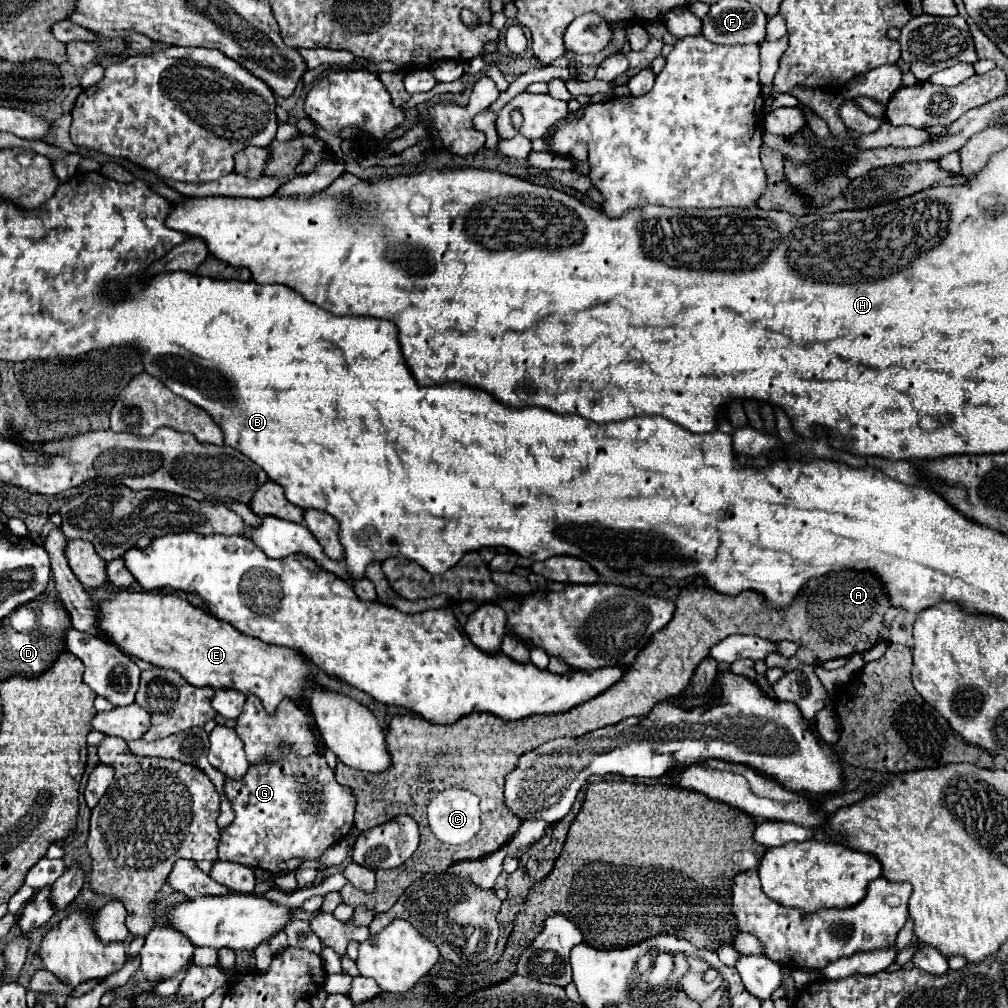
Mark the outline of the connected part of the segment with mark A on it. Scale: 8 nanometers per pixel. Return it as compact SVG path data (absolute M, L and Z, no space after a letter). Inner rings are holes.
M839 571L839 573L831 573L825 575L821 579L815 579L815 583L811 581L809 587L797 597L795 607L787 609L787 611L771 611L765 607L765 599L753 591L743 591L737 597L731 595L723 595L717 593L709 587L703 585L703 579L695 579L695 585L691 587L683 587L681 593L675 599L675 615L669 621L669 625L661 631L657 631L653 635L653 639L645 645L645 649L637 655L637 659L623 671L621 679L609 687L605 693L601 693L599 697L573 707L571 711L565 713L555 713L555 715L531 715L527 719L521 721L505 721L501 717L495 717L491 713L473 713L467 717L461 717L457 723L453 725L435 725L431 721L425 721L421 717L413 717L413 715L397 715L393 717L391 725L389 725L389 733L387 733L387 745L389 745L389 753L393 759L393 765L389 771L385 773L365 773L365 771L355 771L343 763L337 763L337 781L345 787L349 787L355 795L355 827L359 831L369 831L377 825L389 823L393 821L393 817L397 815L409 815L417 821L419 825L419 833L421 833L421 843L417 847L417 851L401 865L395 869L387 869L387 871L375 871L377 875L377 887L373 891L361 891L357 887L353 887L351 883L347 883L341 889L343 901L359 907L359 905L367 905L371 909L375 909L377 913L389 911L397 899L405 893L405 889L417 881L419 877L427 875L427 873L443 873L447 867L451 867L457 861L465 861L465 859L479 859L481 855L489 855L497 849L501 849L511 837L513 833L519 829L521 819L511 813L511 809L505 805L505 795L503 795L503 785L505 785L505 775L509 775L509 771L513 771L513 767L517 767L517 759L523 753L529 753L533 749L537 749L539 745L547 743L549 739L555 737L581 737L589 731L595 731L599 727L607 727L607 725L617 725L619 721L627 719L627 717L645 717L649 715L651 707L655 707L657 703L671 699L671 697L679 697L685 687L689 685L695 667L709 657L709 651L715 643L723 641L729 635L735 633L743 633L743 635L759 635L763 639L769 639L773 643L777 641L793 641L801 647L811 649L817 655L817 661L829 661L829 659L837 659L837 657L849 657L855 653L863 653L869 647L873 647L875 643L883 641L889 637L889 629L883 625L883 615L889 609L889 601L883 593L883 589L879 587L879 583L867 575L867 573L855 573L855 571ZM449 787L461 787L467 789L471 793L475 793L481 799L481 829L475 835L475 839L471 839L467 845L447 845L441 843L427 825L425 819L425 811L429 801L449 789Z

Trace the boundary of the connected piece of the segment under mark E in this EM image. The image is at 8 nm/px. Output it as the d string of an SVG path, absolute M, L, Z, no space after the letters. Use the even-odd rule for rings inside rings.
M117 591L111 601L99 603L97 611L99 611L101 631L105 635L109 635L111 641L117 643L117 647L123 653L135 655L157 667L173 669L173 671L181 673L181 677L187 679L193 687L211 687L215 691L235 689L235 691L241 691L243 695L255 695L255 697L259 697L259 701L263 703L263 707L269 715L275 715L275 711L283 699L289 699L293 703L301 701L307 683L313 681L313 677L315 677L301 651L269 645L255 637L245 637L233 625L215 619L205 609L193 607L191 603L179 599L177 595Z

